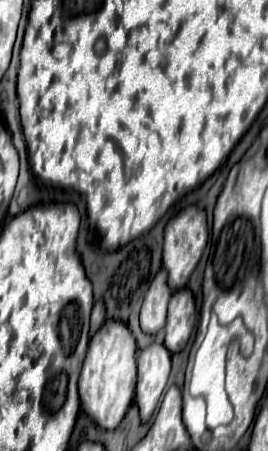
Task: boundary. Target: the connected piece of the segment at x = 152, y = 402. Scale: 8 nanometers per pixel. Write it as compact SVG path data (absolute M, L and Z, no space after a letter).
M152 343L138 355L136 405L144 423L150 421L150 417L160 405L170 375L170 357L172 353L162 343Z

